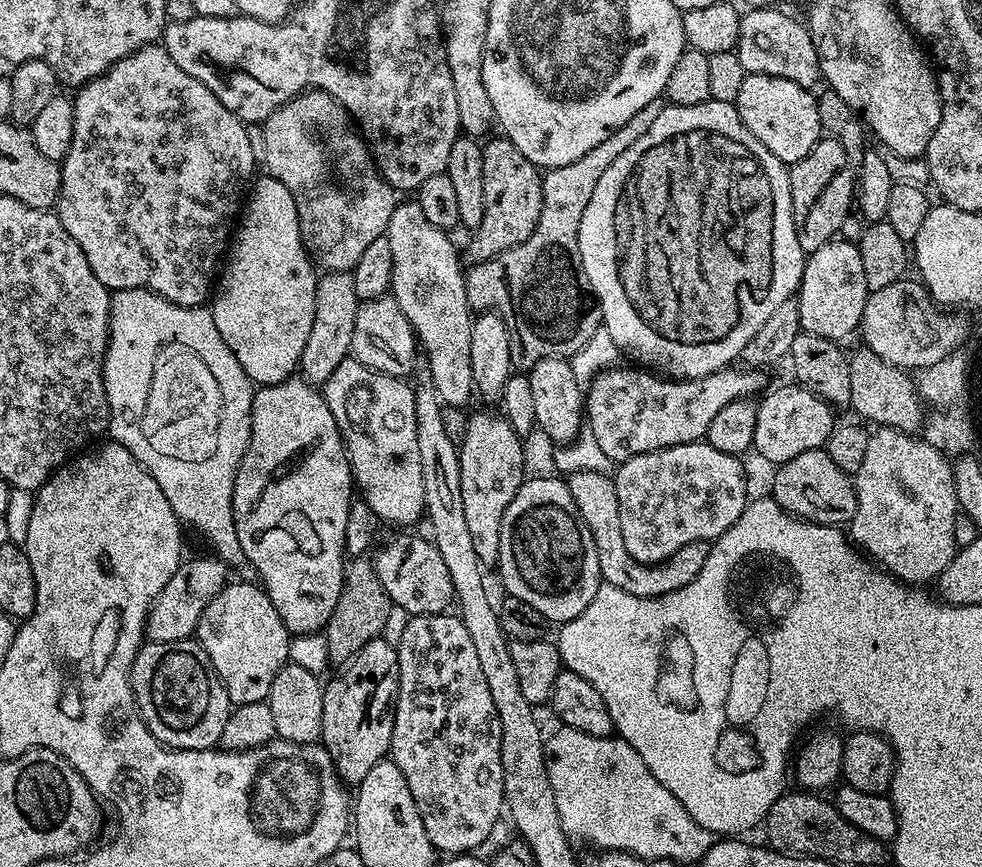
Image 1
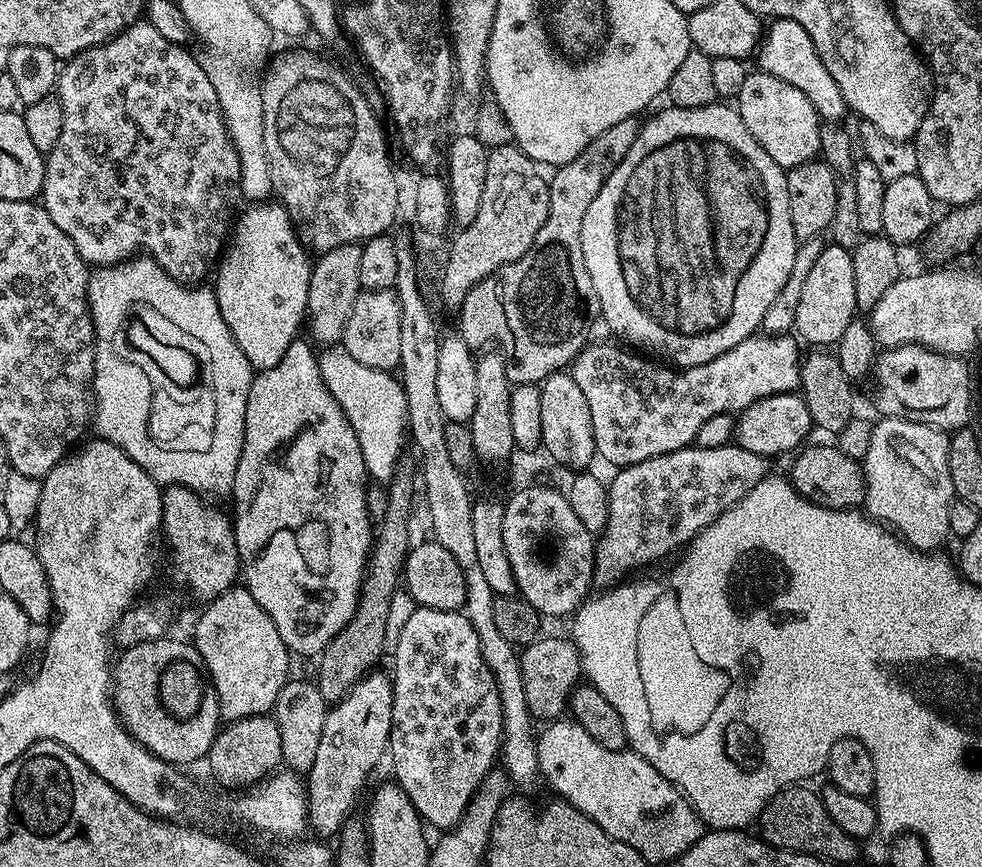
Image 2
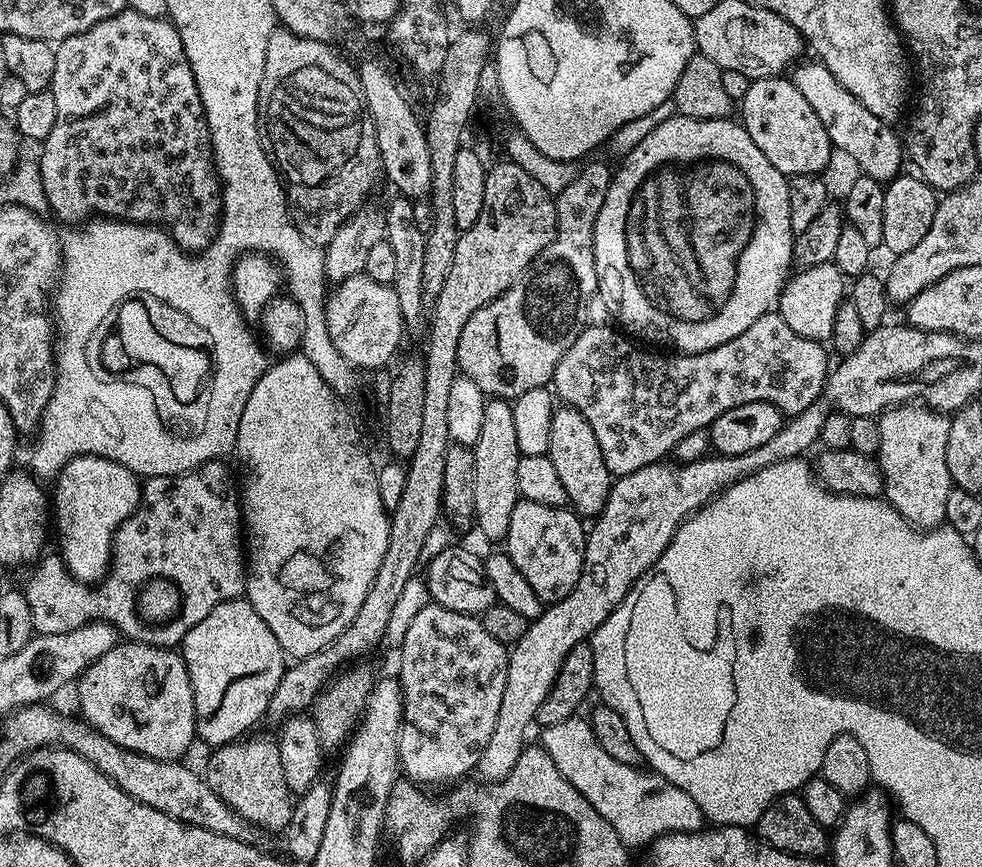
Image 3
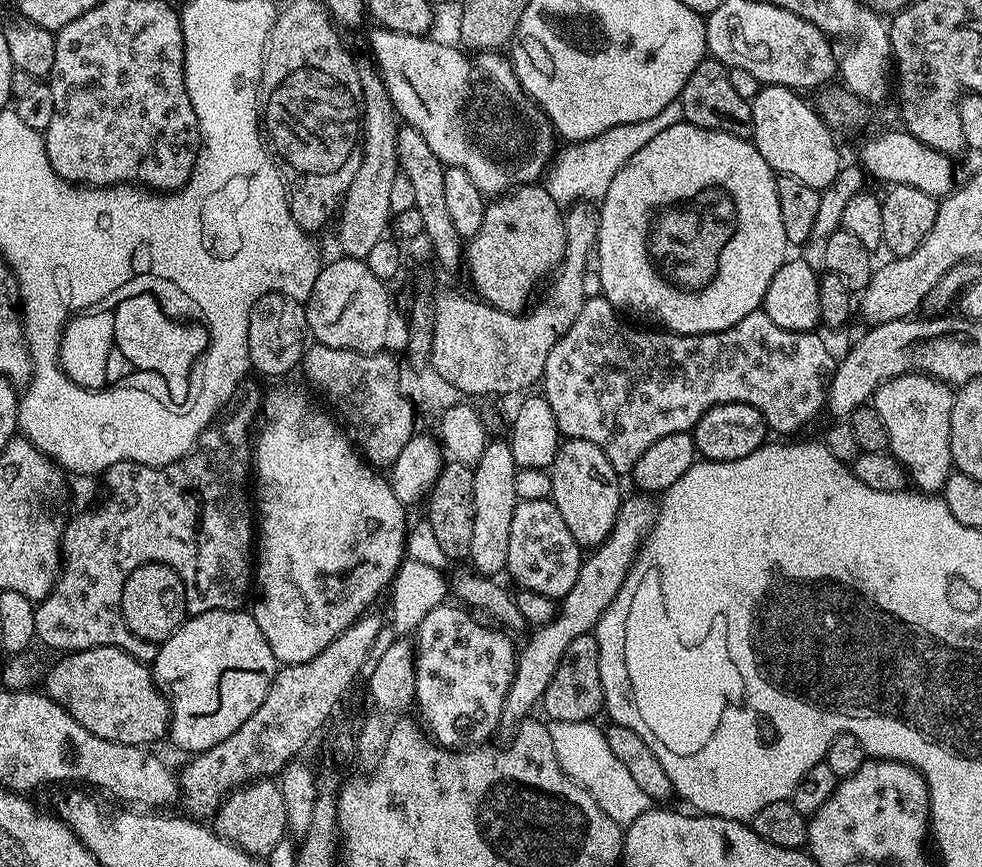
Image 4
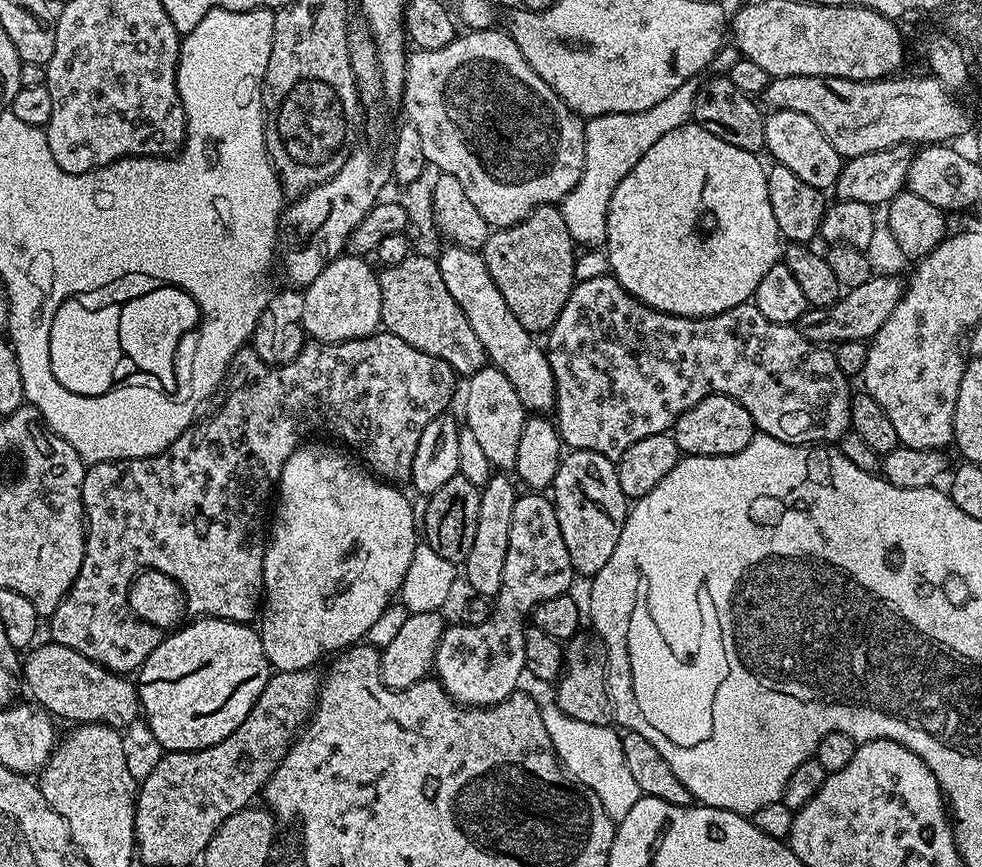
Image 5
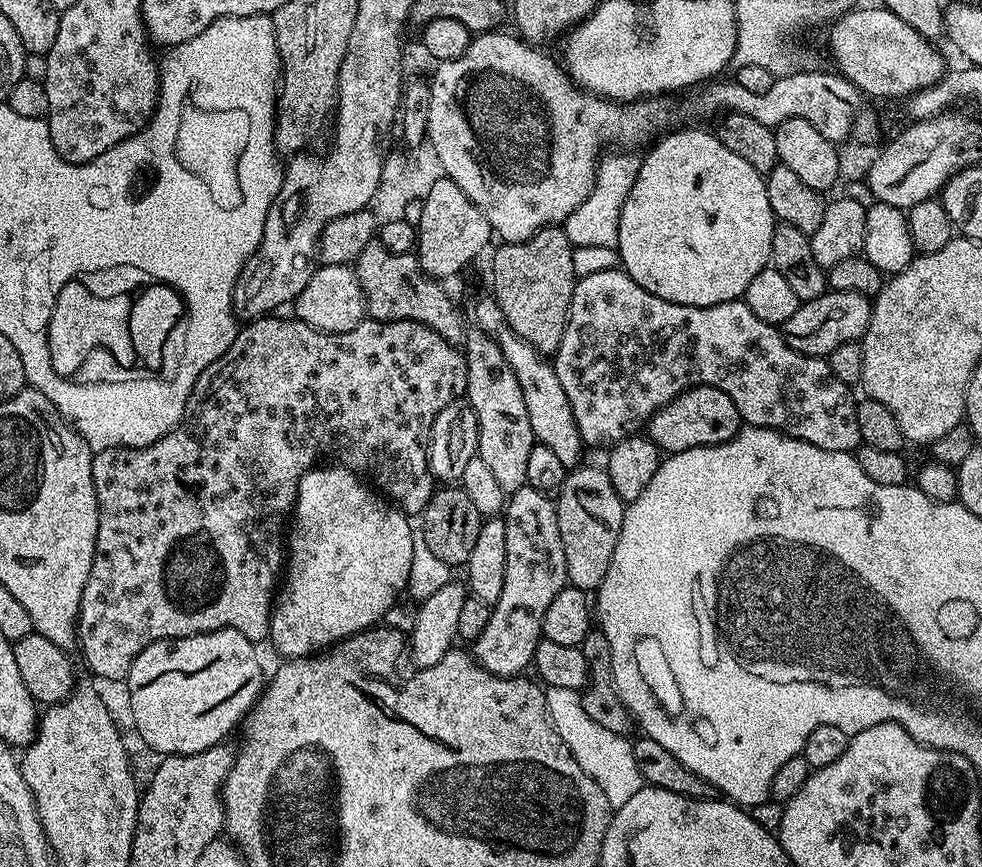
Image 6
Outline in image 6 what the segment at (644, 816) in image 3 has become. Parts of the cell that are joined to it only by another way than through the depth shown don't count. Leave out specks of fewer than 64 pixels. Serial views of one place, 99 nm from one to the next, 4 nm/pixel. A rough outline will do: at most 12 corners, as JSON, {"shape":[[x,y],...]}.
{"shape":[[544,688],[557,734],[613,810],[645,787],[632,740]]}

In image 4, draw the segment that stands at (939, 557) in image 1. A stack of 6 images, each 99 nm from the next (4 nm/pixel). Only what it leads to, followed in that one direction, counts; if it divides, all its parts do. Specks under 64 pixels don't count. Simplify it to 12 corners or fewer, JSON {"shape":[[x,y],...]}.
{"shape":[[907,372],[876,389],[888,451],[917,489],[954,469],[953,385]]}

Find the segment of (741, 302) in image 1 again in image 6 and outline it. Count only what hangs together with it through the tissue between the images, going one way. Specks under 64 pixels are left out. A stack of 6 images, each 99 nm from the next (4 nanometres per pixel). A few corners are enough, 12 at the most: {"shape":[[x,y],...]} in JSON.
{"shape":[[715,131],[661,135],[619,263],[682,306],[769,267],[765,177]]}

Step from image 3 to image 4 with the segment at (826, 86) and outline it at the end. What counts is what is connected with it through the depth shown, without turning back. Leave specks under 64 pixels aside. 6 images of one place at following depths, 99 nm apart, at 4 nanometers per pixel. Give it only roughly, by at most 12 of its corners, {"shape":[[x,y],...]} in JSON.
{"shape":[[905,130],[880,132],[860,152],[869,177],[947,196],[953,157]]}

